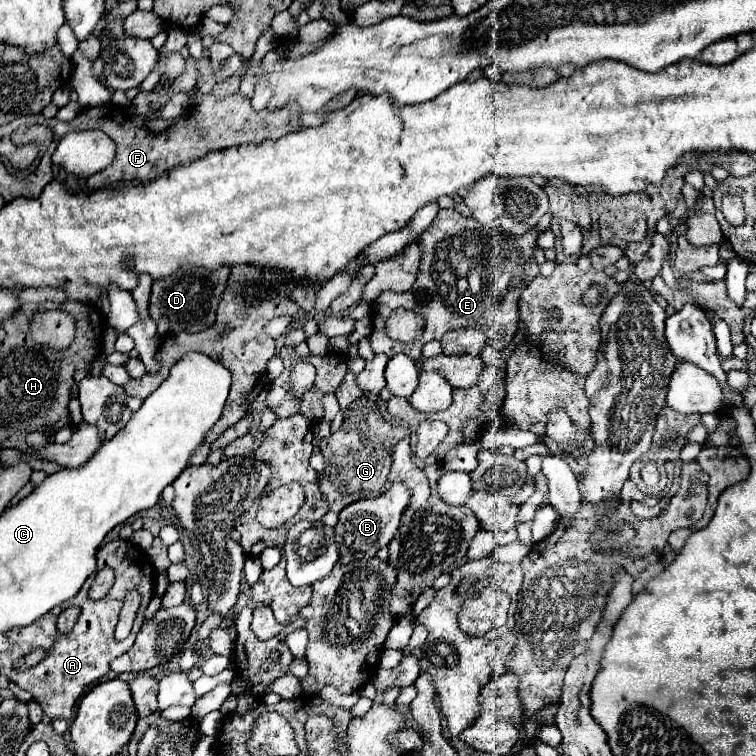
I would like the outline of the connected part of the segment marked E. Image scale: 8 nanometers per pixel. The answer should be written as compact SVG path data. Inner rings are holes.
M441 209L435 221L417 239L423 253L421 253L417 281L413 283L413 287L405 293L387 291L379 295L375 303L371 303L371 315L373 315L373 333L369 335L371 349L375 353L385 353L387 357L405 353L413 361L419 361L421 349L427 341L443 339L443 335L451 329L479 327L487 335L487 341L481 351L484 367L495 366L506 379L506 363L501 357L501 351L511 345L517 333L519 325L517 301L521 289L539 273L539 267L531 251L537 241L537 235L549 229L549 221L551 217L543 217L533 229L527 231L527 235L517 237L503 231L487 231L487 227L479 227L475 219L463 217L455 209ZM397 307L411 309L425 317L427 325L419 341L411 345L401 345L399 341L389 341L389 337L385 335L385 321L389 313Z

